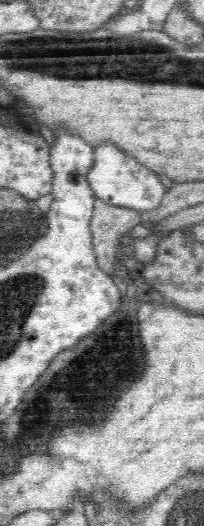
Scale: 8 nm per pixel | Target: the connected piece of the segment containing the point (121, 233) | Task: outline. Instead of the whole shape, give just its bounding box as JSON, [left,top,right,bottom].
[90,197,149,276]

